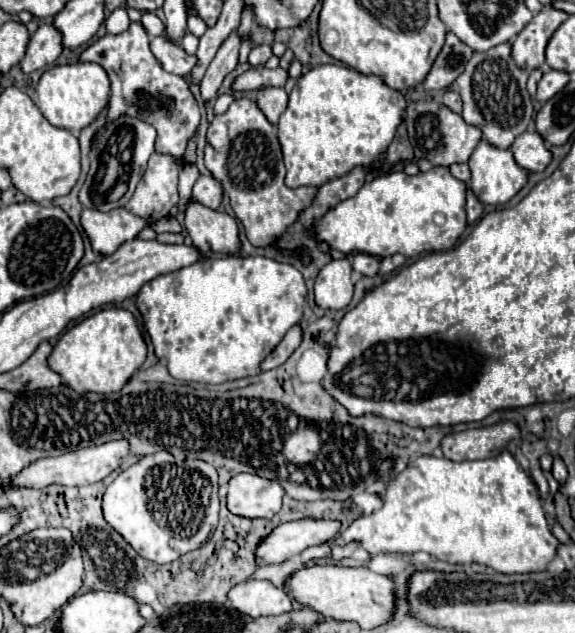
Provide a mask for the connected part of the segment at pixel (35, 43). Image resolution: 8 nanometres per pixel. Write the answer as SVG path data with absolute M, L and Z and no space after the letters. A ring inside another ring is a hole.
M42 24L36 34L30 38L30 48L22 60L24 72L34 72L50 66L62 54L62 34L52 24Z

